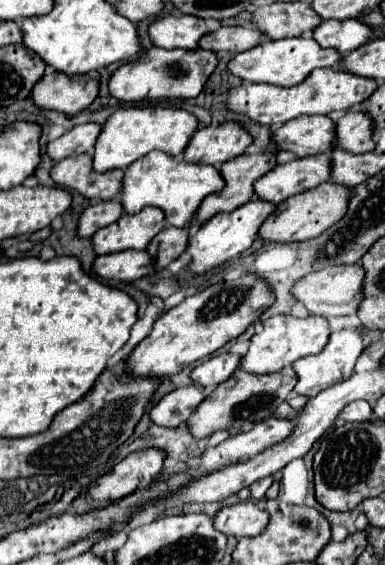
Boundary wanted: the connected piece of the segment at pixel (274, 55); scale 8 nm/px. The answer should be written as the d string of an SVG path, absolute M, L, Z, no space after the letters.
M292 37L292 39L266 39L260 45L236 53L228 61L228 71L242 81L248 83L268 83L268 85L278 85L278 87L294 87L300 81L304 81L310 71L318 67L334 67L342 61L342 55L338 55L334 49L322 49L312 37Z

